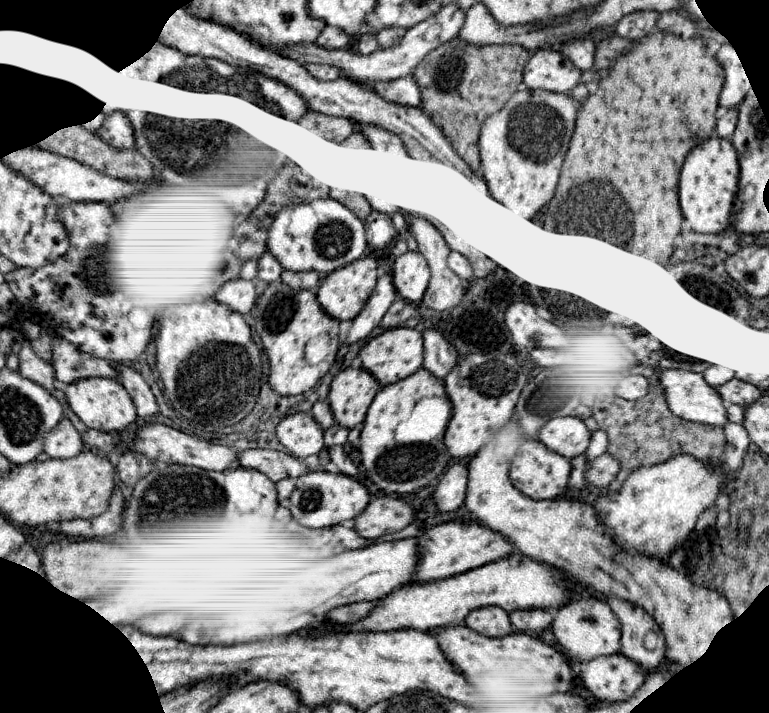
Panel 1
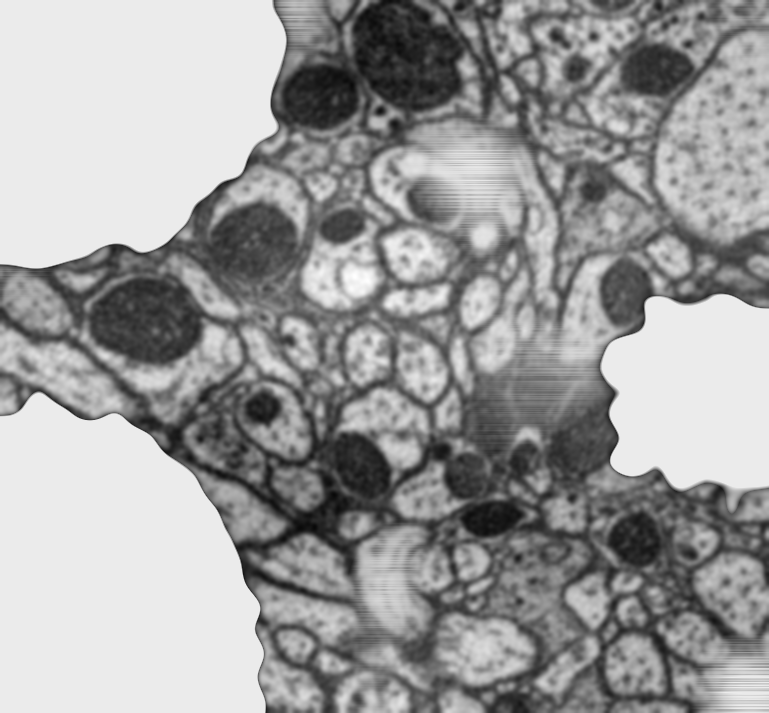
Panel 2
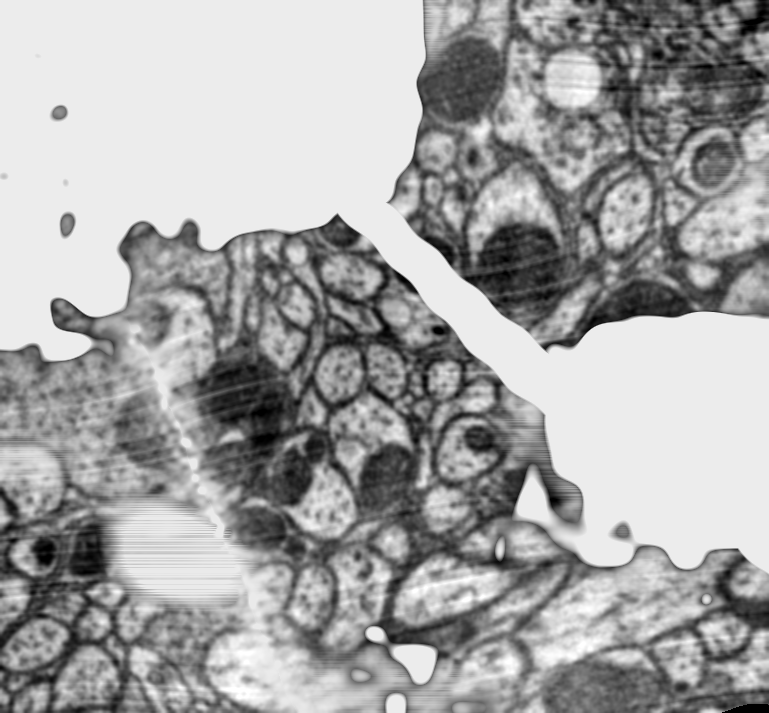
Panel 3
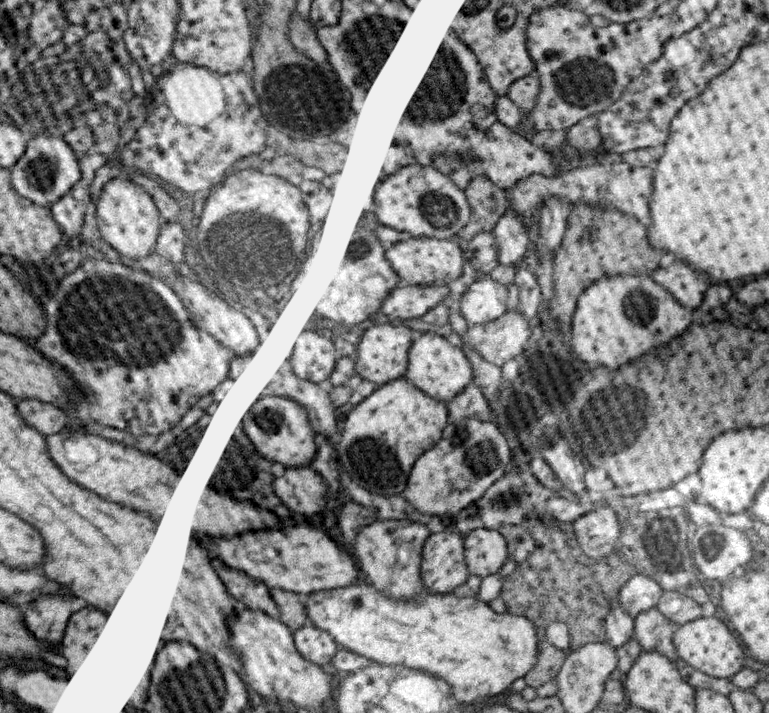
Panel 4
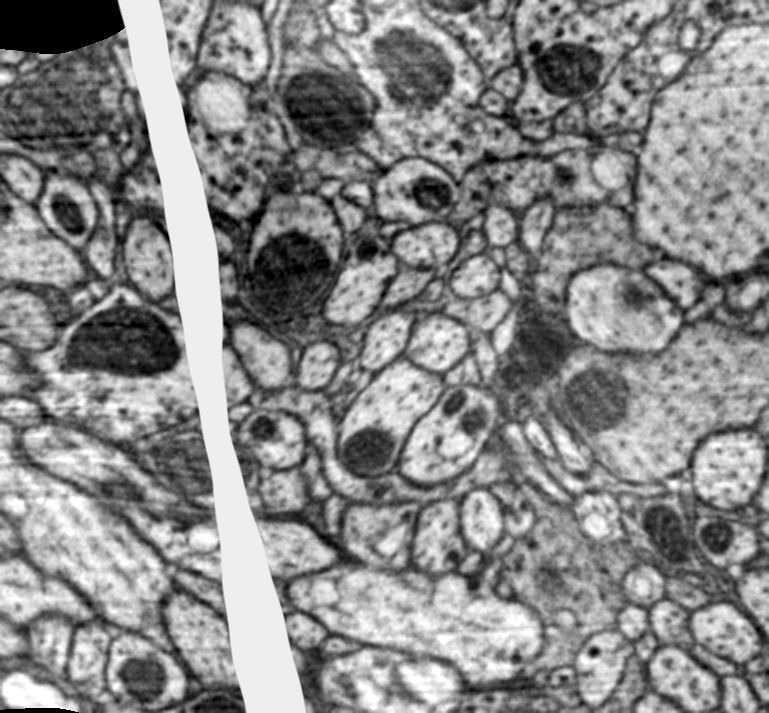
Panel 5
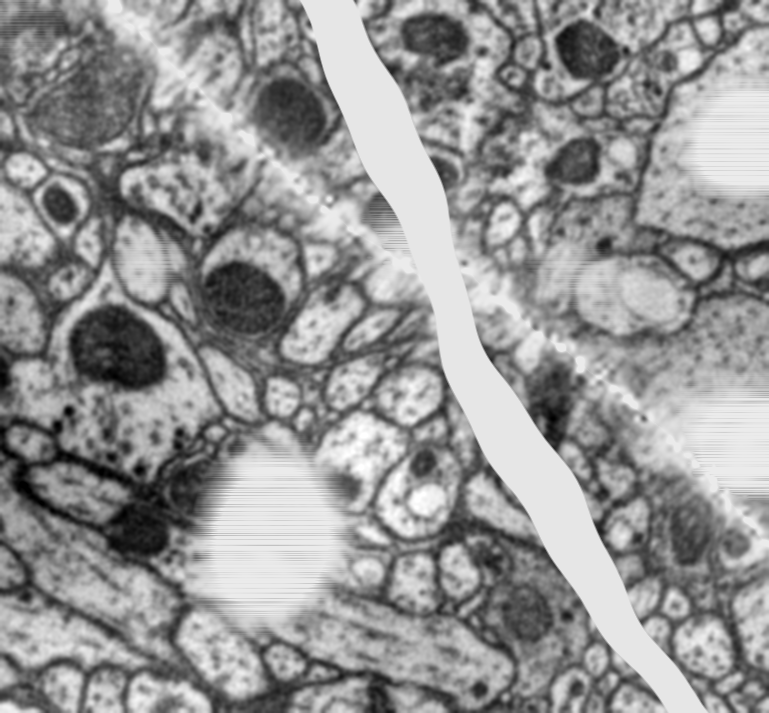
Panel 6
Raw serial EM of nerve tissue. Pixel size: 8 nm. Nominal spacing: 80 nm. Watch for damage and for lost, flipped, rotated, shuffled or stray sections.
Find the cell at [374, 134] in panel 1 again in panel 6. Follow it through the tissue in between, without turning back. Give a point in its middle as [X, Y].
[505, 223]

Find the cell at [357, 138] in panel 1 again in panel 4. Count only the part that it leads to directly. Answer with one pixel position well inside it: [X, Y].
[488, 202]

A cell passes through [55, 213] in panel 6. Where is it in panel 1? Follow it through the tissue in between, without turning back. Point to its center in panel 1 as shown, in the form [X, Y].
[21, 410]

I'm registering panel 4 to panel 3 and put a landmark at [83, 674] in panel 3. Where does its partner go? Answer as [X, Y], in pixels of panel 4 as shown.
[660, 676]

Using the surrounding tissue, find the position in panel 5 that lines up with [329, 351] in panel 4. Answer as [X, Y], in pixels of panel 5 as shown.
[335, 354]

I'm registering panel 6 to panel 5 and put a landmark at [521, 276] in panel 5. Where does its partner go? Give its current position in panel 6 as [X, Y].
[523, 272]

